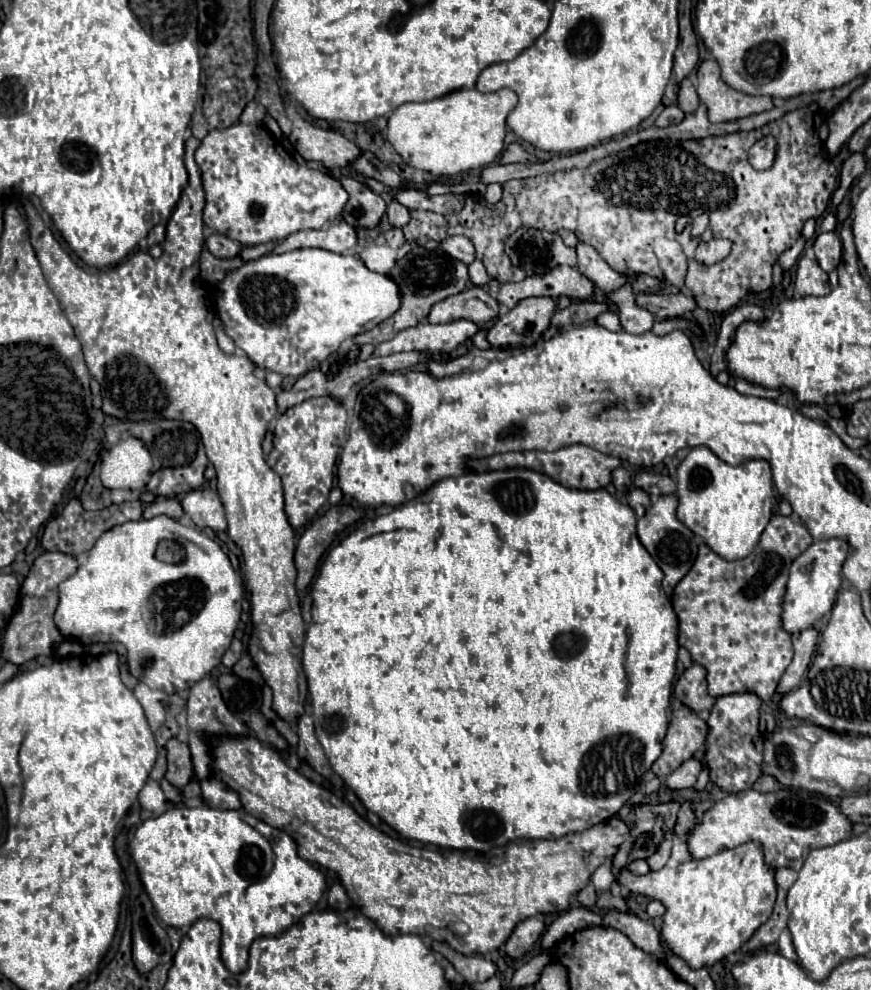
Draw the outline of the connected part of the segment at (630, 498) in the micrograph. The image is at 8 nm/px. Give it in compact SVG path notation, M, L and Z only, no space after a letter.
M631 489L631 493L627 495L627 503L633 507L633 511L635 511L635 515L637 517L643 517L643 513L645 513L645 509L649 507L649 495L643 491L643 489Z

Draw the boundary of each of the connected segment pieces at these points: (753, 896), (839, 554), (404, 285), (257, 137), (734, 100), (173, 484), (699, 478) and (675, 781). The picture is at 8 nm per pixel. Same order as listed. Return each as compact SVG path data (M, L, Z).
M753 841L735 849L725 849L707 859L683 863L675 867L675 871L663 867L661 871L633 877L627 869L619 869L615 871L615 877L629 891L653 897L667 907L661 937L669 949L685 959L693 969L713 965L745 945L771 917L777 897L775 869L765 865L763 849Z
M841 539L813 541L791 565L787 593L783 599L783 629L789 633L803 631L815 625L827 611L831 611L837 591L841 587L841 567L847 559L849 545Z
M419 245L413 247L403 259L397 261L395 269L391 271L391 277L397 281L397 285L403 291L401 307L399 307L399 311L389 321L383 321L375 329L357 335L355 337L355 343L359 347L361 345L367 345L367 343L379 345L383 341L393 339L401 329L407 329L407 327L417 325L419 321L423 321L429 315L429 309L437 301L441 301L441 299L445 299L449 295L461 293L467 287L467 281L469 281L467 265L465 263L449 257L447 253L441 253L441 249L425 249L425 247L419 247Z
M251 101L237 125L213 129L195 151L207 197L203 209L205 225L249 247L283 241L295 231L321 229L325 223L341 221L341 209L349 201L341 181L319 169L299 165L253 115L255 103Z
M707 59L697 69L697 93L707 105L711 123L735 121L749 117L753 113L763 113L773 109L771 97L753 97L729 87L721 79L721 69L715 59Z
M167 467L155 471L145 489L155 495L175 497L177 495L177 467L173 467L173 469Z
M693 447L677 469L677 517L683 525L703 537L703 541L723 559L745 559L757 545L765 525L769 523L773 507L773 479L771 467L763 459L753 459L743 465L729 465L721 461L709 447Z
M689 759L685 761L669 779L667 779L667 787L669 789L685 789L685 787L693 787L697 781L697 775L701 771L703 763L699 759Z

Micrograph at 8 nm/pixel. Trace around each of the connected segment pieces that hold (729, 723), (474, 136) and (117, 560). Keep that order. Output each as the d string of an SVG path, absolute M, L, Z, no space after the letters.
M735 693L717 697L717 703L711 709L707 719L709 749L705 761L711 767L711 781L723 791L739 793L751 789L761 775L763 737L759 733L759 707L761 699L755 693Z
M459 89L445 97L423 101L423 103L403 103L397 107L387 125L387 139L395 147L395 151L403 157L403 163L423 169L435 177L457 175L463 171L479 169L493 163L505 147L505 127L507 115L517 107L517 93L511 89L501 89L495 93L481 93L477 89Z
M167 515L129 521L105 531L87 553L87 563L79 565L79 569L59 585L59 605L55 611L55 625L63 637L83 639L83 643L123 643L127 647L129 673L147 687L163 693L187 691L221 663L221 657L229 649L233 633L239 625L241 599L244 597L241 576L235 572L229 557L215 541L215 553L207 553L199 545L188 542L185 555L169 555L163 561L155 557L161 541L187 541L179 535L180 532L179 521Z

